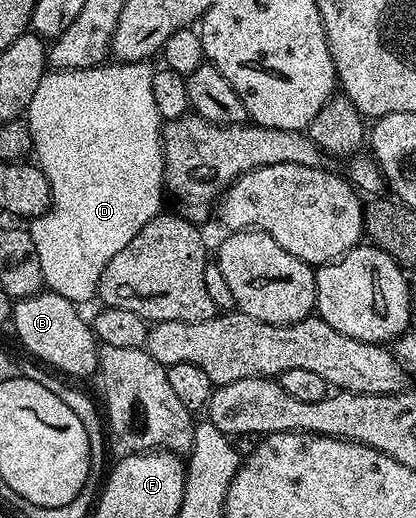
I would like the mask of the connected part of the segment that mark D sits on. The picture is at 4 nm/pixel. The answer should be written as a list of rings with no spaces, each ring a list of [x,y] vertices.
[[[130,61],[128,63],[102,64],[95,69],[53,69],[46,71],[43,79],[36,89],[35,95],[31,95],[31,103],[27,110],[27,124],[29,134],[33,140],[32,152],[37,153],[36,164],[44,171],[49,180],[49,186],[53,192],[53,204],[46,213],[32,218],[27,228],[31,235],[31,243],[35,243],[35,252],[39,254],[39,267],[43,267],[44,288],[51,293],[63,295],[63,299],[74,303],[94,300],[97,297],[97,284],[103,275],[103,267],[151,223],[162,212],[161,197],[166,196],[165,192],[165,152],[161,146],[161,131],[163,122],[159,111],[155,107],[155,95],[151,92],[151,79],[155,69],[152,64],[144,61]]]

